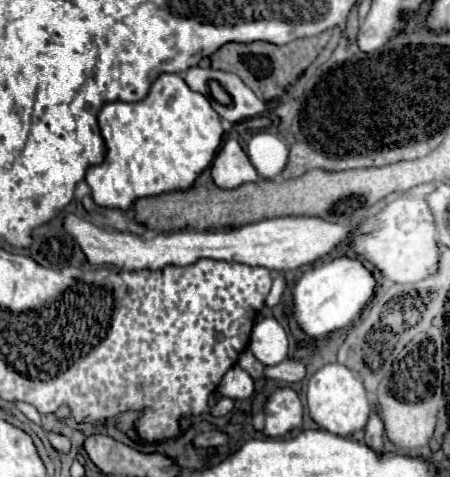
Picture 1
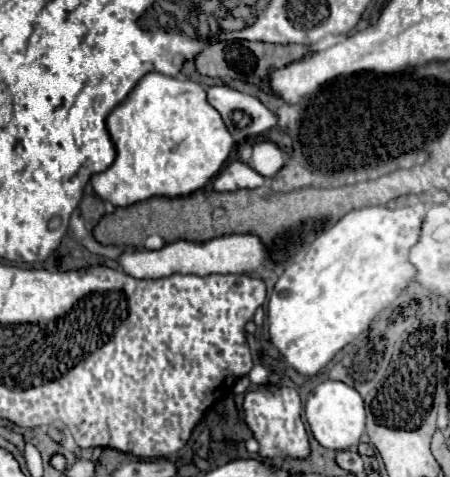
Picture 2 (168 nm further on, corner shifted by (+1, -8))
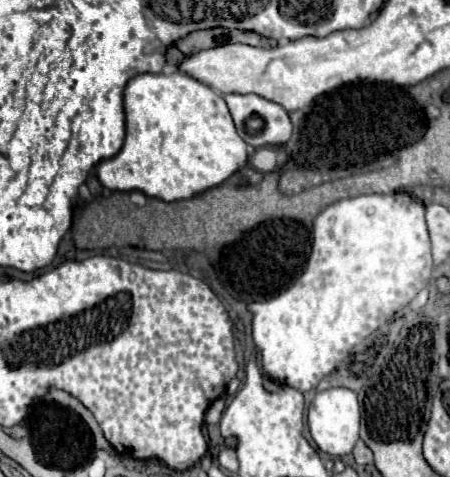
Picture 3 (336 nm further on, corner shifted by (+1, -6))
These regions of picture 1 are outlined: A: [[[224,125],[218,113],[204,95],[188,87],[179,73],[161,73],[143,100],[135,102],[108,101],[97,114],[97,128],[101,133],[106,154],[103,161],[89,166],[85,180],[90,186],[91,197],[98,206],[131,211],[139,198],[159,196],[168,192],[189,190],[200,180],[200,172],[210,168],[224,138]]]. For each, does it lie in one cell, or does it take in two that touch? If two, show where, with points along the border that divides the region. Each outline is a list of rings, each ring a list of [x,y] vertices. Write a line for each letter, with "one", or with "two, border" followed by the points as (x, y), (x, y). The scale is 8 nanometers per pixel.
A: one

